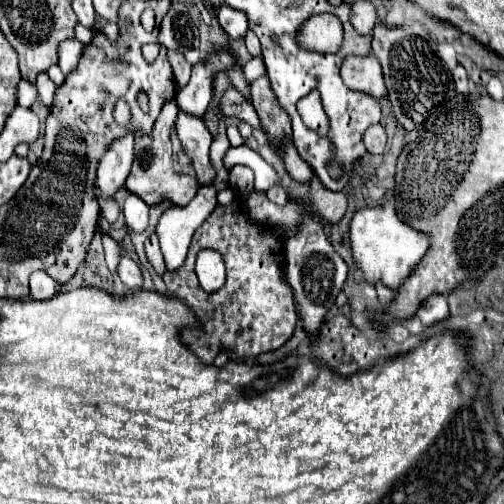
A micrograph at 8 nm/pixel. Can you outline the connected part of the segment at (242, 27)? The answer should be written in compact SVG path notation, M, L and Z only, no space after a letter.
M227 4L217 10L217 20L229 38L243 38L247 32L247 16Z

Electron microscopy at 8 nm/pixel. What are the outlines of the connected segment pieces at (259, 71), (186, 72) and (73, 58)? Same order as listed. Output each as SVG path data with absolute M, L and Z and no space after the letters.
M261 56L251 58L251 60L243 66L243 72L245 72L247 82L253 82L255 78L263 76L263 74L265 74L265 64L263 64L263 58L261 58Z
M169 52L169 62L171 62L171 68L173 68L173 76L175 76L175 82L183 88L187 86L189 82L189 76L191 76L191 64L185 60L185 56L181 52Z
M71 40L71 42L63 42L63 46L59 46L59 68L69 74L71 70L75 70L75 64L79 64L81 52L83 52L83 44L79 40Z

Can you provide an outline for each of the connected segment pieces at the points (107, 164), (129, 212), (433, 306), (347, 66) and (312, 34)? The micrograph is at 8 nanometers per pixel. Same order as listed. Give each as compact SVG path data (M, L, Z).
M127 132L109 144L107 152L99 158L97 166L97 186L105 196L115 194L123 188L123 182L131 170L133 158L133 134Z
M135 194L127 196L123 214L125 214L125 222L127 222L129 230L133 230L133 232L143 232L149 224L149 206Z
M429 296L421 308L417 310L417 316L423 324L437 324L449 318L449 308L445 302L445 296Z
M357 54L347 56L343 60L343 66L341 66L341 78L351 90L367 92L375 98L387 96L381 64L371 54L367 54L367 56L357 56Z
M333 14L311 16L299 34L299 44L317 52L337 52L343 42L343 24Z

